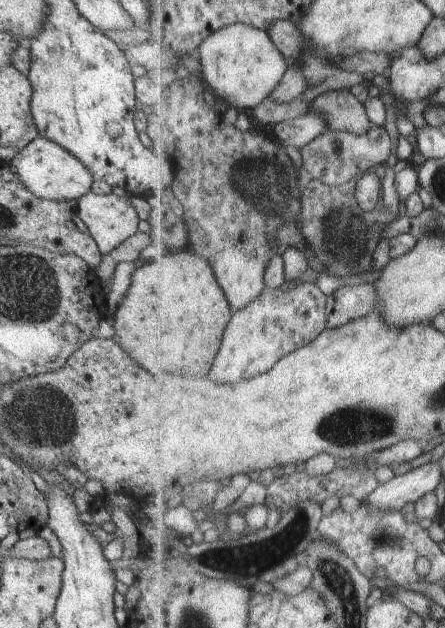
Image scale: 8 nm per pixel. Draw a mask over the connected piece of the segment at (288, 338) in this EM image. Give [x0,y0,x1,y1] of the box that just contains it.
[212,282,331,382]

